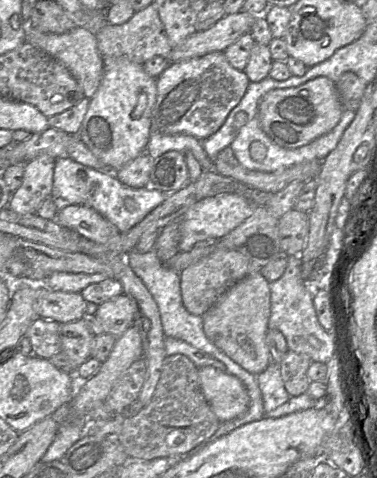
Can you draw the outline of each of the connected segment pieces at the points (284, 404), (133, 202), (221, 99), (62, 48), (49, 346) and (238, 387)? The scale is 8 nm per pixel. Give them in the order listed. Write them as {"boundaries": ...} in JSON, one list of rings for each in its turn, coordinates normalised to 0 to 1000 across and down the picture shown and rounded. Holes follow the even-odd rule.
{"boundaries":[[[[727,755],[679,789],[695,824],[700,872],[740,874],[846,847],[846,839],[814,822],[769,831],[745,787],[743,762]]],[[[188,331],[149,333],[135,412],[154,435],[180,429],[220,429],[252,437],[329,487],[374,464],[406,437],[427,429],[451,406],[401,389],[350,393],[326,385],[305,362],[260,358],[196,337]],[[210,360],[228,364],[215,372]]],[[[592,109],[451,132],[414,167],[416,205],[401,245],[401,278],[496,280],[528,293],[557,287],[634,218],[660,174],[653,155],[623,144]]],[[[85,38],[82,44],[64,46],[64,61],[69,88],[162,130],[210,174],[225,205],[239,207],[252,199],[276,155],[276,128],[252,69],[223,56],[199,56],[162,71],[114,69],[88,56]]],[[[98,665],[66,703],[77,707],[93,745],[130,751],[162,736],[159,676],[143,669]]],[[[562,766],[531,768],[525,787],[538,824],[584,883],[653,864],[663,833],[631,789]]]]}

